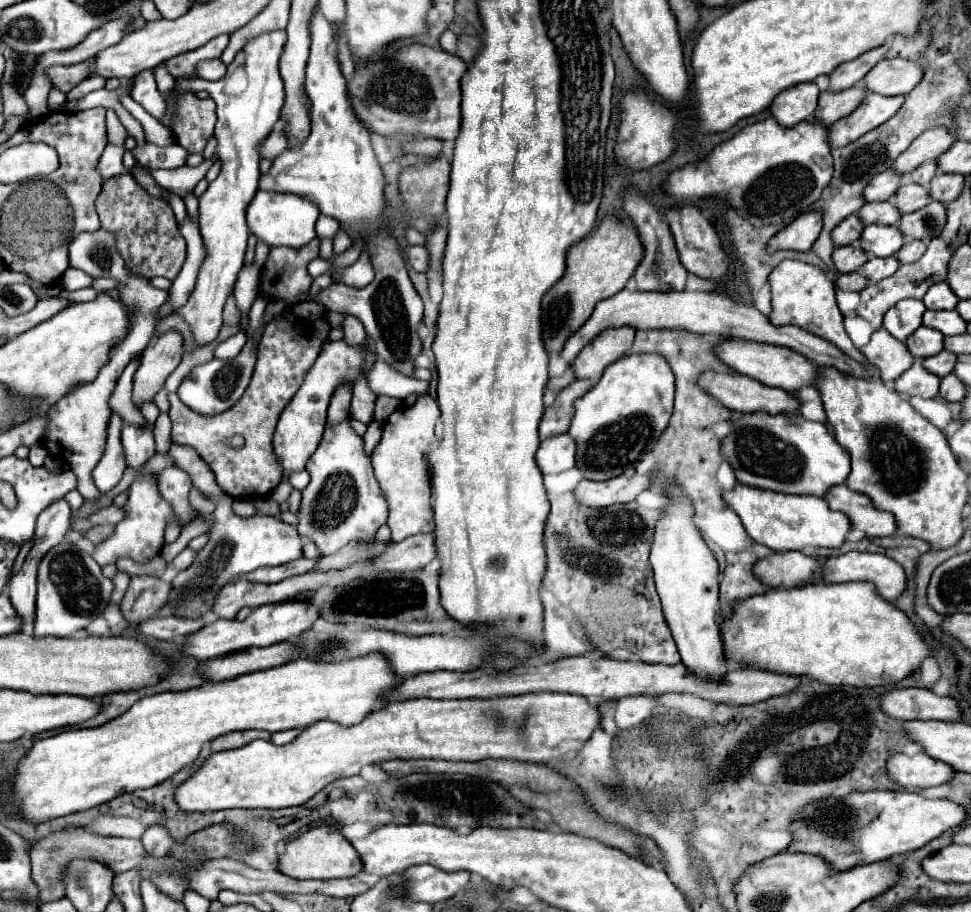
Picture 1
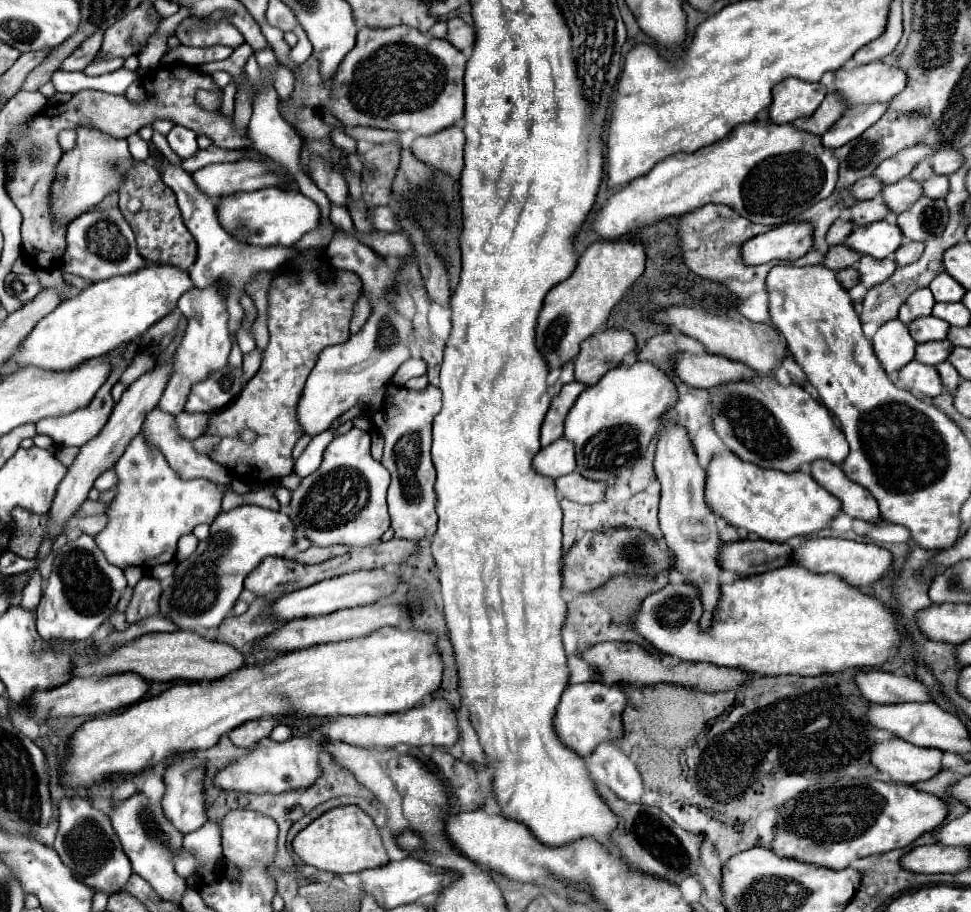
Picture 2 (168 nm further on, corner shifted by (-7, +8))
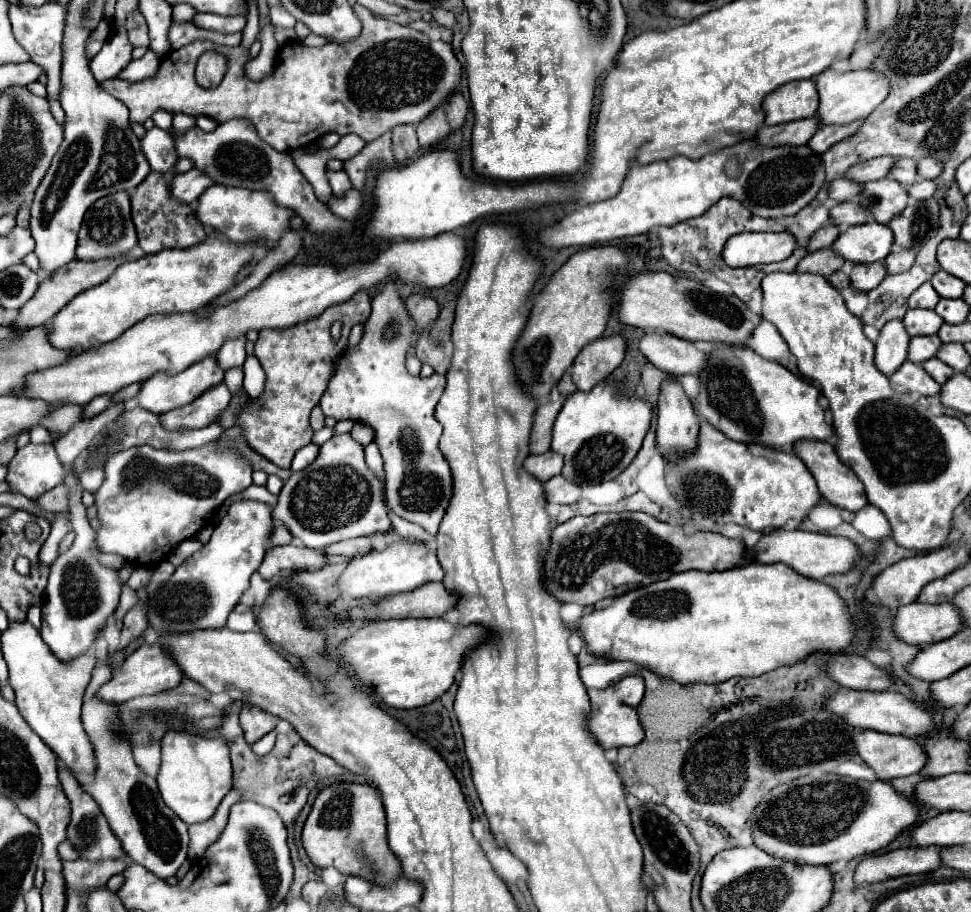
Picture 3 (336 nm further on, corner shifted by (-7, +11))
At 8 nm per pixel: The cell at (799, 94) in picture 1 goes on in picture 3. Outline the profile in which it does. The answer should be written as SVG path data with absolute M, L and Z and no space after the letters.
M812 80L788 82L782 88L774 90L762 102L766 126L794 122L802 118L812 118L818 110L818 92Z

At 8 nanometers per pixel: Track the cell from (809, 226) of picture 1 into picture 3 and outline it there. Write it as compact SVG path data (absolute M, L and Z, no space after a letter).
M742 232L726 240L722 258L728 266L754 266L786 260L796 246L788 232Z

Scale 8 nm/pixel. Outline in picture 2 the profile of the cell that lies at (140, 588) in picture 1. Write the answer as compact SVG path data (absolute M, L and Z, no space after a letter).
M144 575L136 587L134 587L134 595L128 603L128 609L126 609L126 619L128 619L128 625L130 623L136 623L148 615L154 615L158 613L160 609L160 595L162 595L162 585L158 579L150 577L150 575Z

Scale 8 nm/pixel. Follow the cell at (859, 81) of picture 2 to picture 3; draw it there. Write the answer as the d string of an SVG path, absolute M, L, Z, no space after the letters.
M824 70L816 80L816 88L820 94L818 120L822 126L830 126L830 124L844 126L844 124L850 124L856 120L864 120L872 114L872 110L890 92L888 80L884 78L884 74L872 72L872 70L854 70L854 72L842 72L842 74L836 74L832 70Z

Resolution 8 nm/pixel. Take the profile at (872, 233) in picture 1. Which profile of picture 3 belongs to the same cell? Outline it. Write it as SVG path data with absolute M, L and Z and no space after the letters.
M874 222L846 228L832 244L832 250L838 256L854 264L870 264L884 260L890 254L890 248L892 232L888 232L888 226L880 226Z

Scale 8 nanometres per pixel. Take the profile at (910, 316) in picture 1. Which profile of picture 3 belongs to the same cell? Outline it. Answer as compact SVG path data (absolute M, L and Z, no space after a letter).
M926 282L918 290L912 292L908 304L910 304L910 308L934 308L938 304L938 300L940 300L938 292L932 288L930 282Z

